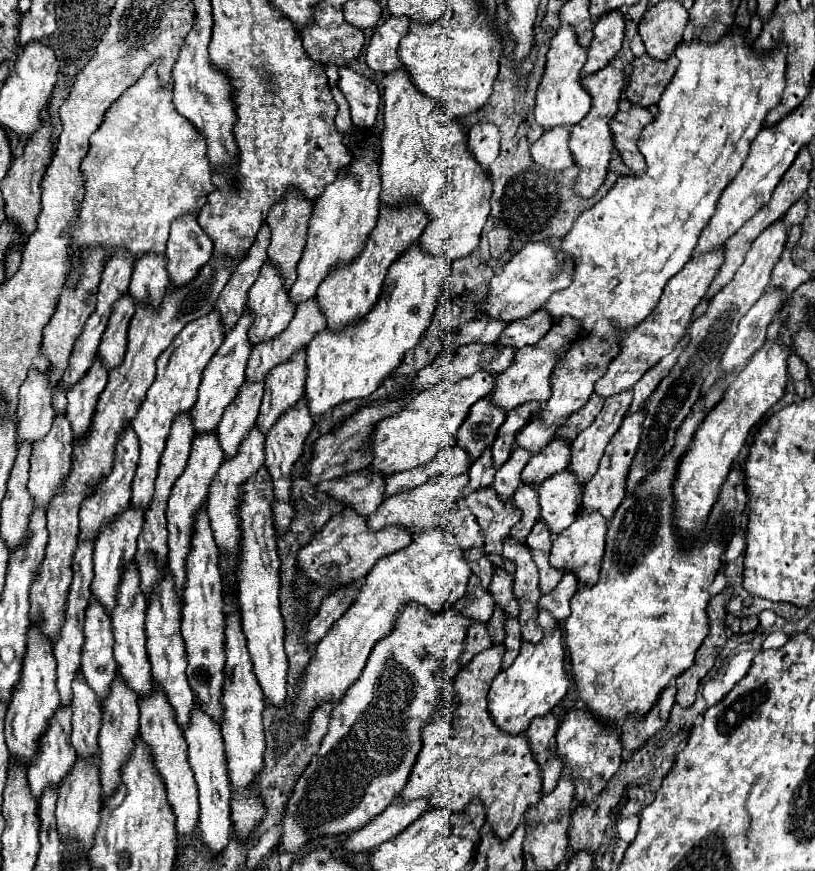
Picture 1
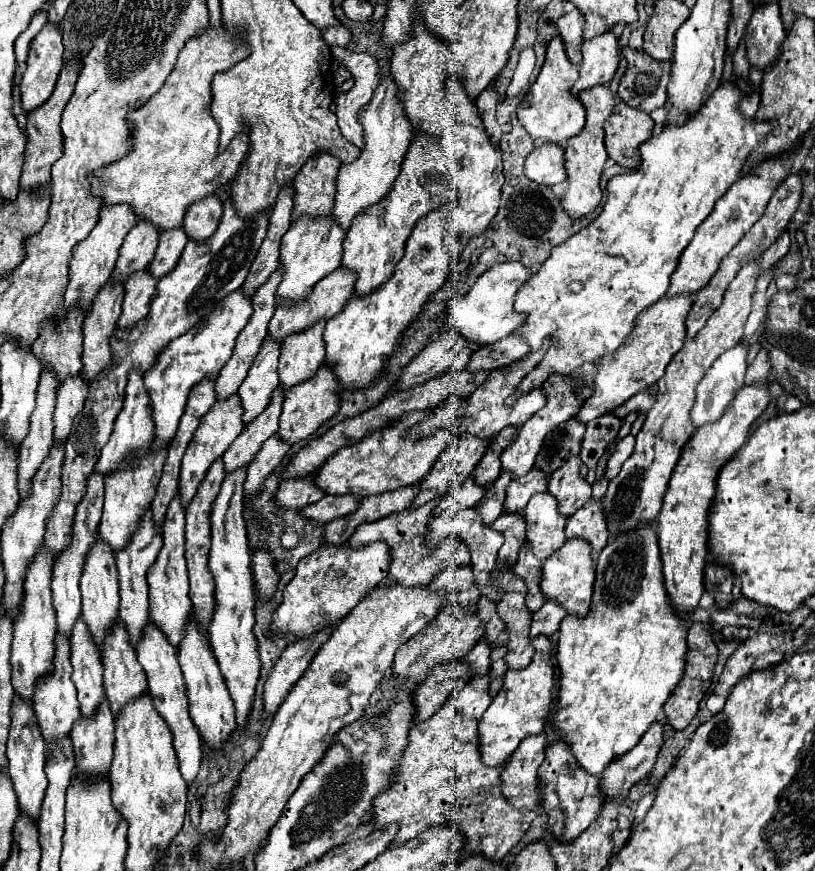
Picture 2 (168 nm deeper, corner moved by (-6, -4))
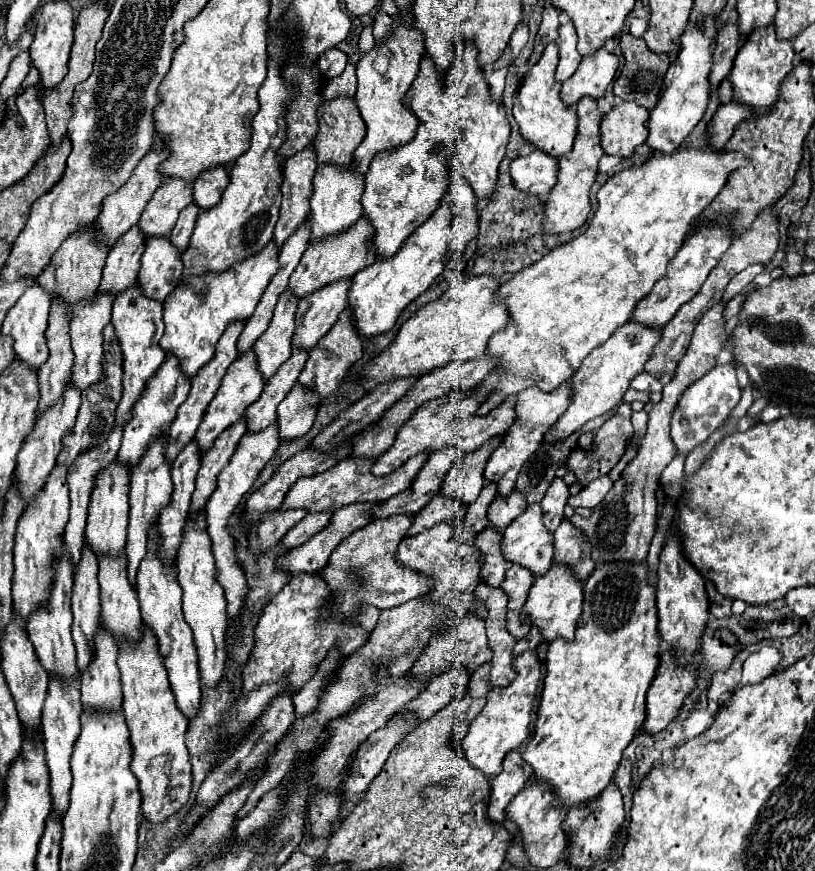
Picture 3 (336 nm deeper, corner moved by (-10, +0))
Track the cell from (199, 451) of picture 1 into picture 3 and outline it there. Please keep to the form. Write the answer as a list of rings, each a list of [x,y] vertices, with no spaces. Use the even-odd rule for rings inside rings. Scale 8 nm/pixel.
[[[245,352],[245,356],[239,356],[227,370],[227,374],[223,376],[223,382],[217,390],[217,396],[211,400],[199,428],[197,428],[197,434],[195,434],[195,440],[199,442],[201,446],[201,452],[207,452],[211,448],[211,444],[215,442],[215,438],[225,430],[229,428],[229,424],[237,422],[249,404],[253,404],[261,392],[263,392],[263,386],[265,386],[265,380],[259,372],[259,366],[257,366],[257,354],[255,352]]]

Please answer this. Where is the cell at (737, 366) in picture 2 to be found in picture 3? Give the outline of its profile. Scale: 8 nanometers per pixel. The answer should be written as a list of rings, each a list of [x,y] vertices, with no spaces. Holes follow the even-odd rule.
[[[723,364],[713,370],[709,370],[703,378],[695,380],[693,386],[689,386],[683,394],[681,400],[677,402],[677,408],[673,410],[673,420],[671,420],[671,440],[675,448],[679,450],[679,456],[685,458],[697,444],[705,442],[711,432],[715,432],[731,414],[731,410],[737,406],[741,398],[741,390],[737,386],[737,376],[735,376],[735,366],[733,364]]]

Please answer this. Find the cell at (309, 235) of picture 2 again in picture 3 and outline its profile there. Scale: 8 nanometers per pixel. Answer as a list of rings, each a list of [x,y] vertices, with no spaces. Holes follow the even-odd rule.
[[[325,164],[325,168],[317,168],[315,178],[313,178],[313,186],[315,192],[311,196],[311,240],[319,240],[323,236],[331,236],[331,234],[339,234],[343,230],[347,230],[349,226],[353,226],[361,212],[361,192],[365,190],[365,176],[357,176],[357,172],[353,172],[353,164],[349,164],[349,168],[333,168],[333,164]]]

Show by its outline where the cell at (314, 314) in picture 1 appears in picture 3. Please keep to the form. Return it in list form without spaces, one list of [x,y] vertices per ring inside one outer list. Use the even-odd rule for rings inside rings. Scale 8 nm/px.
[[[361,216],[361,220],[353,224],[349,232],[345,232],[345,236],[333,236],[333,240],[321,240],[321,244],[309,244],[289,280],[289,288],[293,290],[293,294],[297,298],[303,298],[325,284],[331,284],[339,278],[351,278],[365,266],[373,264],[375,256],[373,256],[373,244],[369,244],[369,236],[373,236],[373,228],[369,228],[369,220]]]

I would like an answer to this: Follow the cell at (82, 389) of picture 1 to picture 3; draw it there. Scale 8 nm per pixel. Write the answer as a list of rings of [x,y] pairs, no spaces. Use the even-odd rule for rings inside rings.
[[[133,226],[109,250],[99,290],[119,294],[131,288],[137,282],[143,250],[145,250],[145,236],[141,236],[141,228]]]

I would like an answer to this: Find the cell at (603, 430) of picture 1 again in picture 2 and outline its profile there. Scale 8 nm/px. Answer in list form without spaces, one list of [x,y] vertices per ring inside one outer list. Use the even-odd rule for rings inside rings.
[[[569,458],[557,472],[551,474],[549,492],[557,496],[559,510],[565,516],[571,516],[591,498],[591,484],[581,476],[581,458]]]

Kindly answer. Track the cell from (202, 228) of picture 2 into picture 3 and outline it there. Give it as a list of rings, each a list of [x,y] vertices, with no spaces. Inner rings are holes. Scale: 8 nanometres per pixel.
[[[225,166],[211,168],[209,172],[203,172],[193,182],[193,198],[195,198],[195,204],[199,208],[203,208],[203,210],[213,208],[221,200],[227,184],[229,184],[229,174],[227,174]]]

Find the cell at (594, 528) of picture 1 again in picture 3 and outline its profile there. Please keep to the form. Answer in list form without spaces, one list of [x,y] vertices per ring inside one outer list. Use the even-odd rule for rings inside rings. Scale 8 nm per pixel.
[[[553,564],[545,576],[539,576],[529,592],[529,598],[523,606],[523,622],[539,628],[541,642],[551,644],[555,638],[563,638],[565,642],[573,640],[577,618],[581,616],[583,606],[583,582],[573,578],[573,572],[567,566]]]

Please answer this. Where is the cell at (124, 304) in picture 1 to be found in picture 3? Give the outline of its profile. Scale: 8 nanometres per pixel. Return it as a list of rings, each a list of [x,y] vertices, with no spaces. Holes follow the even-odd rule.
[[[159,236],[159,240],[147,240],[137,278],[145,296],[163,302],[177,288],[179,278],[181,254],[173,248],[171,240],[165,236]]]

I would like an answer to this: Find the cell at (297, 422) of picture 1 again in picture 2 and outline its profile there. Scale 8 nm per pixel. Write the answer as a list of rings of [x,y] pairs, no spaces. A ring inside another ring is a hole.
[[[321,364],[321,368],[317,370],[317,374],[303,382],[297,384],[295,388],[291,388],[285,396],[283,402],[283,412],[279,418],[279,430],[277,436],[281,436],[281,440],[285,440],[287,444],[297,444],[299,440],[309,438],[323,422],[327,422],[339,408],[339,396],[337,396],[337,380],[333,376],[333,372]]]

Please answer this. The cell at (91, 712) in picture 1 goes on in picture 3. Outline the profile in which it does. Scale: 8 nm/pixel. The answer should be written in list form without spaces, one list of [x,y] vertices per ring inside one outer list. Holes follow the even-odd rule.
[[[85,544],[81,552],[81,564],[77,566],[77,572],[73,572],[71,608],[73,608],[73,640],[77,646],[77,668],[79,672],[85,672],[91,662],[93,636],[101,620],[97,556],[93,556],[93,552],[85,548]]]

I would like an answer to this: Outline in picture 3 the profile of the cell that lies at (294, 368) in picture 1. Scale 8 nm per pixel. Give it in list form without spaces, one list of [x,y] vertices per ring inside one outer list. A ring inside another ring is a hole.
[[[337,280],[337,284],[329,284],[329,288],[321,288],[321,292],[313,292],[313,296],[299,300],[293,346],[311,350],[319,338],[331,330],[341,310],[345,310],[351,282],[353,280]]]

